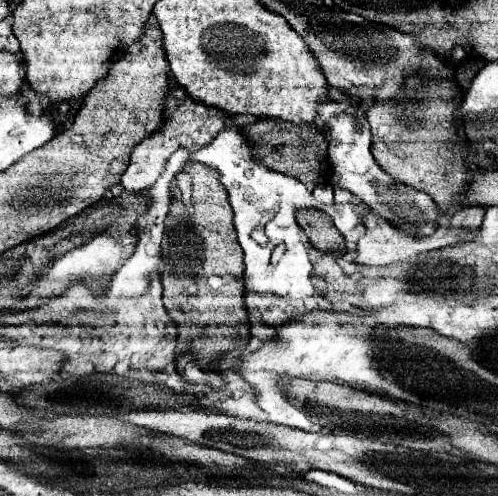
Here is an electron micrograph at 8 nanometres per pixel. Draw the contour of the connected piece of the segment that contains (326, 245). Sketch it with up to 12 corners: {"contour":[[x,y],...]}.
{"contour":[[319,210],[297,212],[297,224],[321,252],[345,250],[331,218]]}

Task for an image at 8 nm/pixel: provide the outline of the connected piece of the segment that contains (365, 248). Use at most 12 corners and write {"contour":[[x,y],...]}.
{"contour":[[363,216],[355,264],[389,266],[421,252],[475,240],[439,226],[425,240]]}

